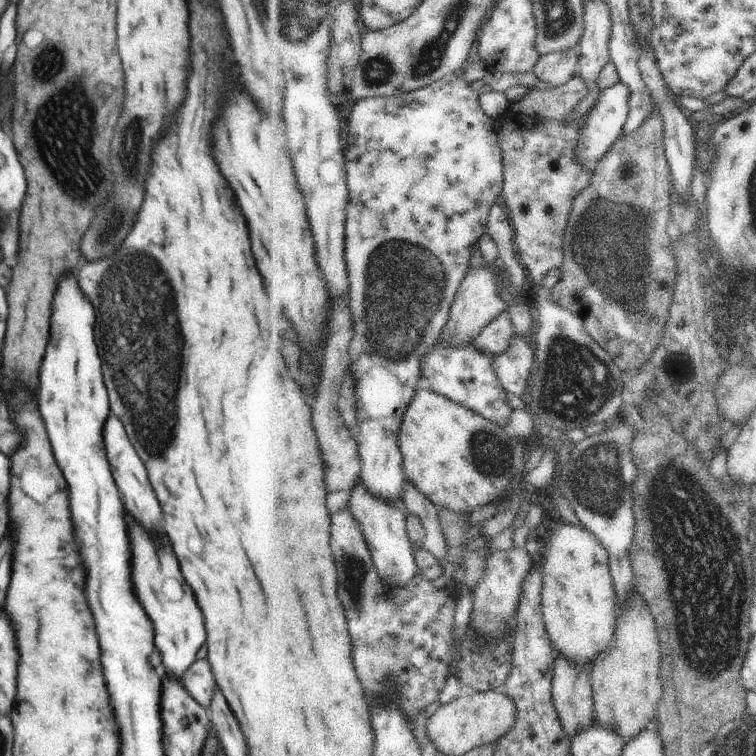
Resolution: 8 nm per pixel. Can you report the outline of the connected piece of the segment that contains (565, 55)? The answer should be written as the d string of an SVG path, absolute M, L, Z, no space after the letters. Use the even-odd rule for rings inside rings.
M578 49L556 51L543 55L533 70L538 80L551 86L561 87L576 78L580 69L581 56Z

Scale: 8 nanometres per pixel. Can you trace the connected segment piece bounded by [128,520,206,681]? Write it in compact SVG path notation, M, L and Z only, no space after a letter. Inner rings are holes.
M128 520L128 536L130 536L130 568L132 568L132 588L136 590L136 598L140 606L144 606L146 616L150 618L154 630L154 644L162 656L162 664L166 666L168 676L179 681L186 668L196 660L196 652L206 642L204 618L200 608L196 606L192 588L186 584L180 564L174 556L174 550L166 536L148 534L140 524Z

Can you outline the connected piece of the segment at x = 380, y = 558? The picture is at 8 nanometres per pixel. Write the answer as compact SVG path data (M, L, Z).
M362 478L352 492L348 506L363 526L375 563L379 566L387 586L397 587L400 585L405 587L410 584L421 568L417 561L417 545L412 542L409 533L410 512L408 509L401 507L397 502L373 493Z

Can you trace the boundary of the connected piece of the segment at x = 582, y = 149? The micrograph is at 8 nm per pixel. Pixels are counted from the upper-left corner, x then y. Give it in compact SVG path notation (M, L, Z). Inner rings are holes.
M620 82L618 85L603 91L597 105L589 112L577 146L577 159L587 169L593 170L612 150L616 141L624 136L624 129L631 113L631 96L632 89L628 84Z

